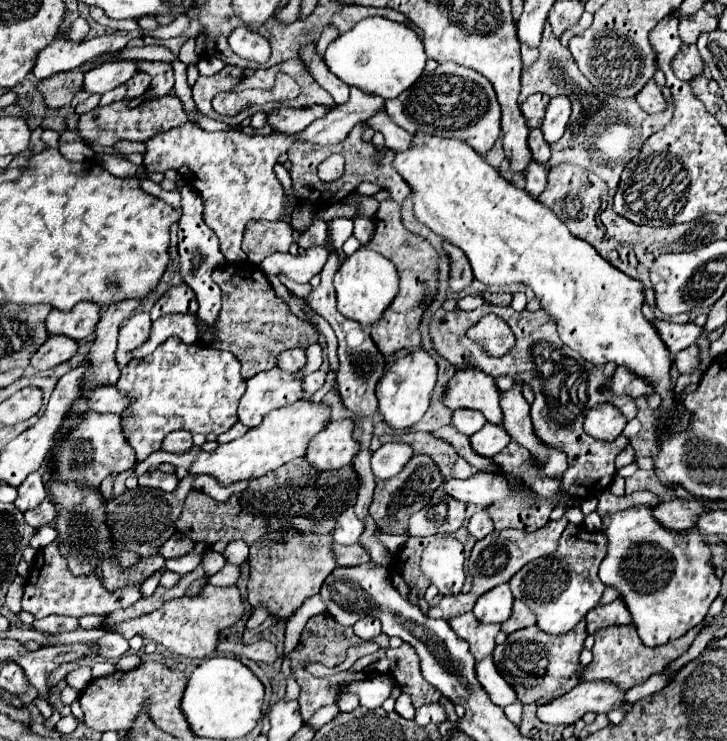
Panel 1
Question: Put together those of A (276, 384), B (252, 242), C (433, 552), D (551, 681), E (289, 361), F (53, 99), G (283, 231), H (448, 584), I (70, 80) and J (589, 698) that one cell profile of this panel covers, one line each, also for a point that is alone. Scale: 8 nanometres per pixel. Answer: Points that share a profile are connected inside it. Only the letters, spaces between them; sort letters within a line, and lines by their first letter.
A
B G
C H
D
E
F I
J

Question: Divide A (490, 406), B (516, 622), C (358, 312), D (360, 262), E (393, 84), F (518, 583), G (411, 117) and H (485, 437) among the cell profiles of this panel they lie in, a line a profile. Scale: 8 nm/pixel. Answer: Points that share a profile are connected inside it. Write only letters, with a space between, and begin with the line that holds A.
A
B
C D
E
F
G
H

